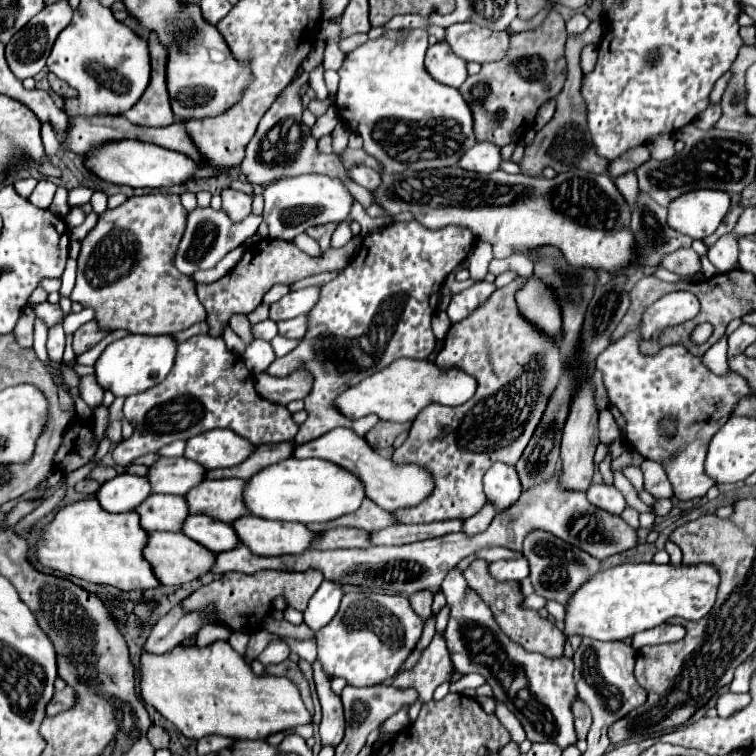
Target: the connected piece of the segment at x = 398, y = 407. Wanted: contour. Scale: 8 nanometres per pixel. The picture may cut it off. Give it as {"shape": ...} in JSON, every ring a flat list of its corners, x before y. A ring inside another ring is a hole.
{"shape":[[398,359,390,363,388,367,380,369,372,377,360,381,358,385,346,389,338,399,336,407,352,419,360,419,364,415,376,413,382,421,414,421,416,415,430,403,440,403,440,405,462,405,466,403,474,393,476,393,476,379,464,369,456,367,438,367,434,361,422,359,422,361,412,361,412,359]]}

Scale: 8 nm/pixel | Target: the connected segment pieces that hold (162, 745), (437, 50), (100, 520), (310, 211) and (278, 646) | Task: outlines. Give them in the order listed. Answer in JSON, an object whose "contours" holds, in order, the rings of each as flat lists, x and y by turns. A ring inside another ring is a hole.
{"contours":[[[152,725,150,731,148,731,148,741,150,741,150,745,152,745,156,751,158,751,158,749,168,749,168,745,170,745,170,735,166,733,166,729]],[[440,41,428,49,426,69,438,83,450,87,460,87,468,77,466,63,460,61,460,57,456,57,456,53,448,49,446,41]],[[82,499,60,509,54,521,44,527,36,557,40,565,64,575,76,575,84,581,114,585,122,591,156,589,160,581,142,555,146,543,148,531,140,527,138,513,108,513,96,499]],[[322,173,284,177,264,189,264,221,270,227,272,239,276,237,276,239,292,241,296,235,304,233,312,225,346,221,350,217,352,205,354,205,354,197,346,189,344,181]],[[276,639,276,641,270,641,270,643,266,645,266,649,258,655,258,661,260,661,262,665,282,663,284,659,288,659,288,655,290,655,288,643,282,641,282,639]]]}

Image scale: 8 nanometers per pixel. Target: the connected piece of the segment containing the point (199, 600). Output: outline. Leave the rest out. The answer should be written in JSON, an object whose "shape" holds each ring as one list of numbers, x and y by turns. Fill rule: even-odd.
{"shape":[[310,569,304,573,288,573,288,571,258,571,252,575,246,573,236,573,236,571,228,571,224,573,220,579,202,585,198,591,194,591,192,595,188,595,182,605,184,609,188,609,190,613,194,611,204,611,204,609,212,609,208,619,212,623,220,623,226,625,230,631,242,631,242,633,252,633,258,631,264,623,264,619,272,613,274,609,274,601,278,597,284,597,286,607,304,611,310,597,316,593,316,589,322,585,324,577,322,573]]}

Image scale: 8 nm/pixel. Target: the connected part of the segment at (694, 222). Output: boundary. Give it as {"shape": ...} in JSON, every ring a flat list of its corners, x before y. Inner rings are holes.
{"shape":[[696,189,676,197,668,205,668,223,692,239,712,235,730,209,730,195,718,189]]}

